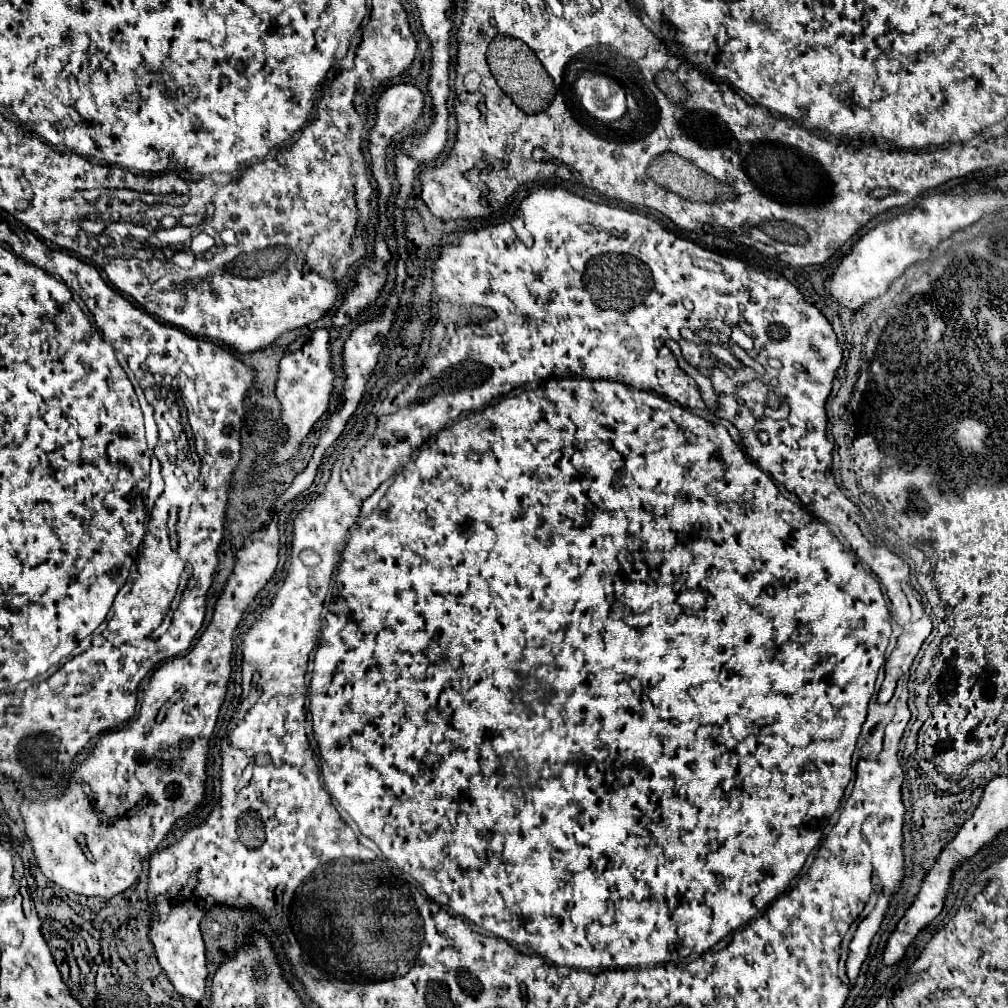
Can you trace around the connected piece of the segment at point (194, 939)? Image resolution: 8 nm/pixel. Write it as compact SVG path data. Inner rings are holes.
M197 905L196 907L184 907L184 909L172 909L168 919L164 923L152 923L148 937L150 943L154 947L154 955L162 967L162 971L166 973L166 977L170 979L170 983L174 985L174 989L184 995L190 997L194 1001L200 1001L204 997L204 985L206 985L206 947L200 935L200 921L205 915L205 908Z

